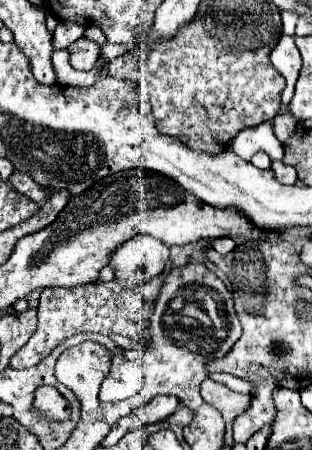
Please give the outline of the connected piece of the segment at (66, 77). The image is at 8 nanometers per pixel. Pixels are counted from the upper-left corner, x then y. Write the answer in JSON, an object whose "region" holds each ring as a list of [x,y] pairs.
{"region":[[[58,50],[52,54],[52,62],[60,86],[89,87],[98,80],[99,71],[84,73],[84,71],[74,70],[68,58],[69,55],[62,55],[62,53],[58,53]]]}

